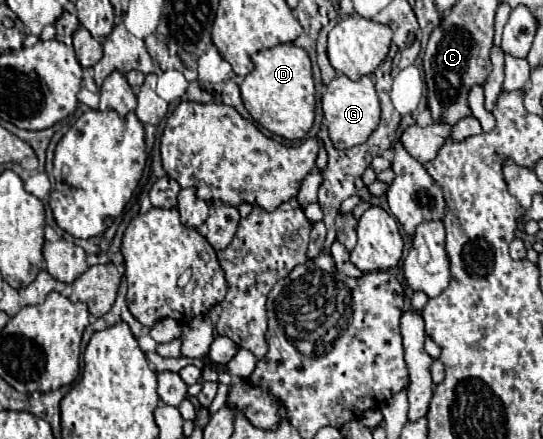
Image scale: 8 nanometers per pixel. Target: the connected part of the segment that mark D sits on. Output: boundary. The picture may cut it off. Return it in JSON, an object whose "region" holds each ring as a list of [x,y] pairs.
{"region":[[[281,43],[271,49],[257,51],[253,55],[255,69],[245,75],[241,87],[241,99],[251,117],[283,139],[303,139],[315,117],[315,87],[311,75],[311,61],[307,51],[293,43]]]}

